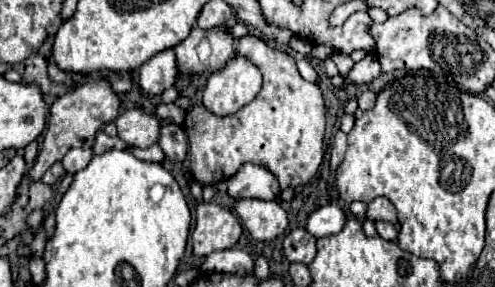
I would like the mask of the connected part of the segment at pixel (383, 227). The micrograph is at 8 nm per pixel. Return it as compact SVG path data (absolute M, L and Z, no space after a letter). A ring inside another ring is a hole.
M376 220L374 222L374 226L376 226L376 230L378 230L378 234L384 238L384 240L392 240L392 242L396 242L396 230L394 230L394 226L390 224L390 222L384 222L384 220Z

